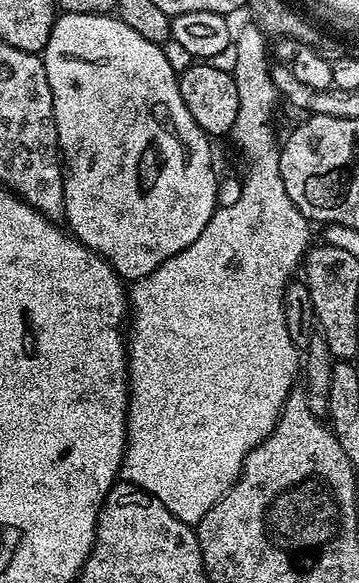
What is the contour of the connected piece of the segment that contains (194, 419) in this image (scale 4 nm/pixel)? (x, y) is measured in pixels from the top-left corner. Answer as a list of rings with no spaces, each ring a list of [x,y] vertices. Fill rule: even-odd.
[[[246,24],[242,30],[238,29],[235,34],[235,50],[237,55],[233,58],[231,73],[235,80],[235,88],[239,88],[239,113],[235,115],[235,124],[231,131],[231,139],[241,149],[245,162],[249,165],[249,171],[243,175],[242,196],[231,207],[220,207],[207,220],[207,228],[199,232],[195,244],[183,248],[175,256],[163,260],[155,272],[136,279],[127,290],[127,306],[131,311],[131,317],[127,322],[127,357],[129,359],[129,384],[131,393],[128,404],[128,420],[126,422],[126,448],[124,460],[121,462],[120,477],[137,486],[141,490],[155,496],[164,507],[167,508],[177,519],[183,520],[192,526],[196,526],[203,520],[209,509],[213,507],[227,491],[237,482],[241,475],[243,464],[250,452],[257,447],[262,440],[277,426],[277,419],[281,417],[281,409],[286,400],[294,393],[293,381],[299,378],[299,349],[292,342],[287,332],[287,324],[284,322],[284,304],[282,298],[285,294],[287,283],[294,277],[293,269],[298,269],[306,249],[305,237],[309,234],[311,223],[304,218],[295,208],[291,196],[287,196],[287,188],[283,188],[283,176],[279,168],[281,151],[279,138],[273,135],[273,109],[277,106],[279,91],[273,82],[273,72],[269,54],[265,51],[267,37],[259,27]],[[249,238],[269,238],[266,242],[252,242]]]

